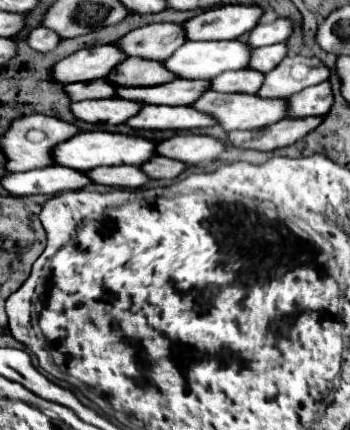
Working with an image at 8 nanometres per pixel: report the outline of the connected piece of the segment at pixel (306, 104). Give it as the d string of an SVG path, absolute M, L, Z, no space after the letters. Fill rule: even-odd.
M318 83L308 89L302 89L300 93L286 99L286 117L290 119L302 119L302 117L322 117L332 107L332 91L330 83Z

